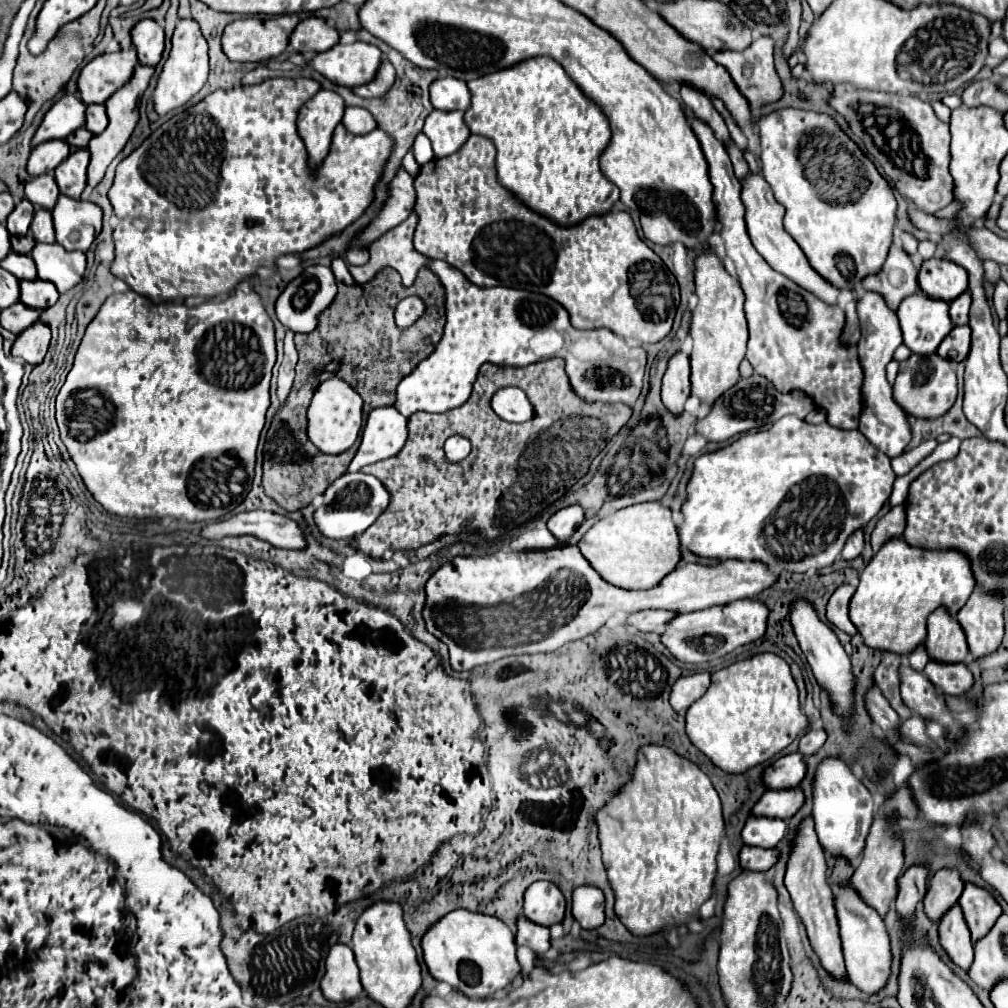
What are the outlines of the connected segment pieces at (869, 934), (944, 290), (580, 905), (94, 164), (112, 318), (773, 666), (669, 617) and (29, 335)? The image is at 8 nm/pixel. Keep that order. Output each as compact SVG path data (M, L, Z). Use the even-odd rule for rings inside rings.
M839 885L835 889L835 909L841 933L841 945L845 955L845 969L849 979L865 993L877 993L891 973L891 949L889 949L889 935L885 931L883 917L867 905L859 893L855 893L853 885Z
M931 257L919 269L919 285L929 297L953 301L967 291L967 271L949 259Z
M591 885L577 887L573 891L573 917L581 929L597 929L605 921L605 897Z
M137 65L135 67L135 73L131 75L131 81L127 81L127 85L123 85L123 89L115 91L107 103L105 103L105 109L107 109L107 117L109 117L109 125L103 133L95 135L91 141L89 141L89 153L91 153L91 163L89 163L89 169L87 169L87 185L93 189L105 175L105 169L109 167L109 163L117 157L117 153L125 147L127 139L131 137L137 121L139 121L139 99L143 95L143 91L147 89L149 85L149 79L153 75L153 67L149 65Z
M235 289L225 301L207 301L197 307L173 301L153 303L135 291L113 293L89 323L77 349L75 363L57 395L61 439L87 489L109 513L121 517L191 519L189 523L215 521L245 499L253 479L255 451L271 403L269 381L273 365L273 323L255 291L243 293ZM221 455L241 459L247 471L243 491L231 487L229 481L217 481L223 465L213 463L217 463Z
M773 653L737 661L713 675L695 673L681 677L673 685L669 701L675 713L685 713L691 707L687 711L687 737L715 767L731 775L745 773L747 769L769 761L807 729L807 717L801 713L797 685L789 665Z
M733 601L731 605L717 605L715 609L701 609L695 613L683 613L677 615L671 611L639 611L631 613L627 617L627 625L643 631L643 633L659 633L665 629L661 635L661 643L667 647L667 651L681 663L707 663L713 659L719 659L733 649L747 645L759 637L765 635L767 629L767 607L761 601ZM669 621L669 623L667 623Z
M37 321L31 327L27 327L23 333L19 333L11 353L13 357L19 357L29 365L39 365L47 353L49 339L51 339L51 329L45 323Z

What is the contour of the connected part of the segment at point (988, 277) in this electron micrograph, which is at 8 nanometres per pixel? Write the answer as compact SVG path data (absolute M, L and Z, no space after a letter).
M985 261L983 269L985 269L985 281L989 281L991 285L997 285L997 281L999 281L999 265L991 263L991 261Z

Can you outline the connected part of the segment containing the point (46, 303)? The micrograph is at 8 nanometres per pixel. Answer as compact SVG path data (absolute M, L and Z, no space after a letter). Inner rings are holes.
M21 281L19 283L19 301L31 309L47 309L55 305L59 299L59 293L55 291L55 285L49 281Z

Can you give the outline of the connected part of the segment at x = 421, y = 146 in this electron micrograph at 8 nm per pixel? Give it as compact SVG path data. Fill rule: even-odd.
M419 133L417 139L415 139L415 143L413 143L413 155L415 155L415 161L419 165L425 165L425 163L429 163L433 159L431 143L429 143L429 139L423 133Z

